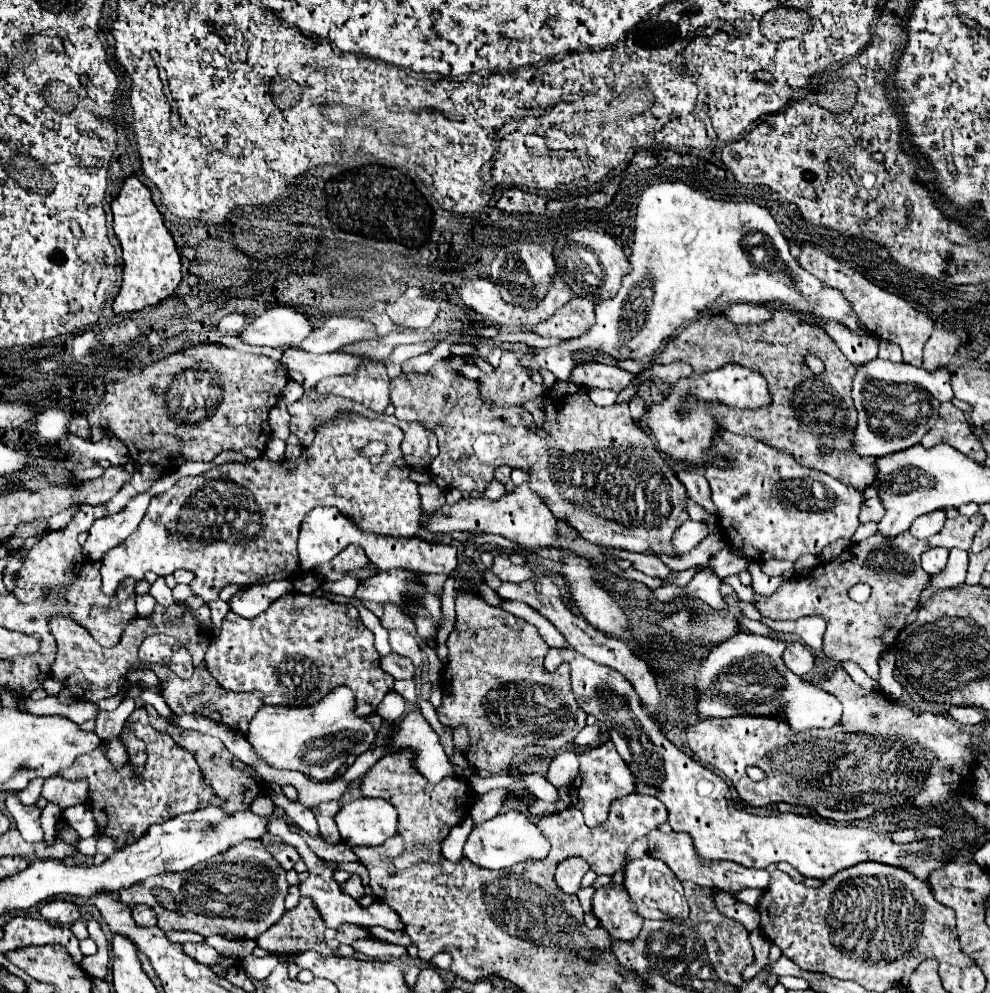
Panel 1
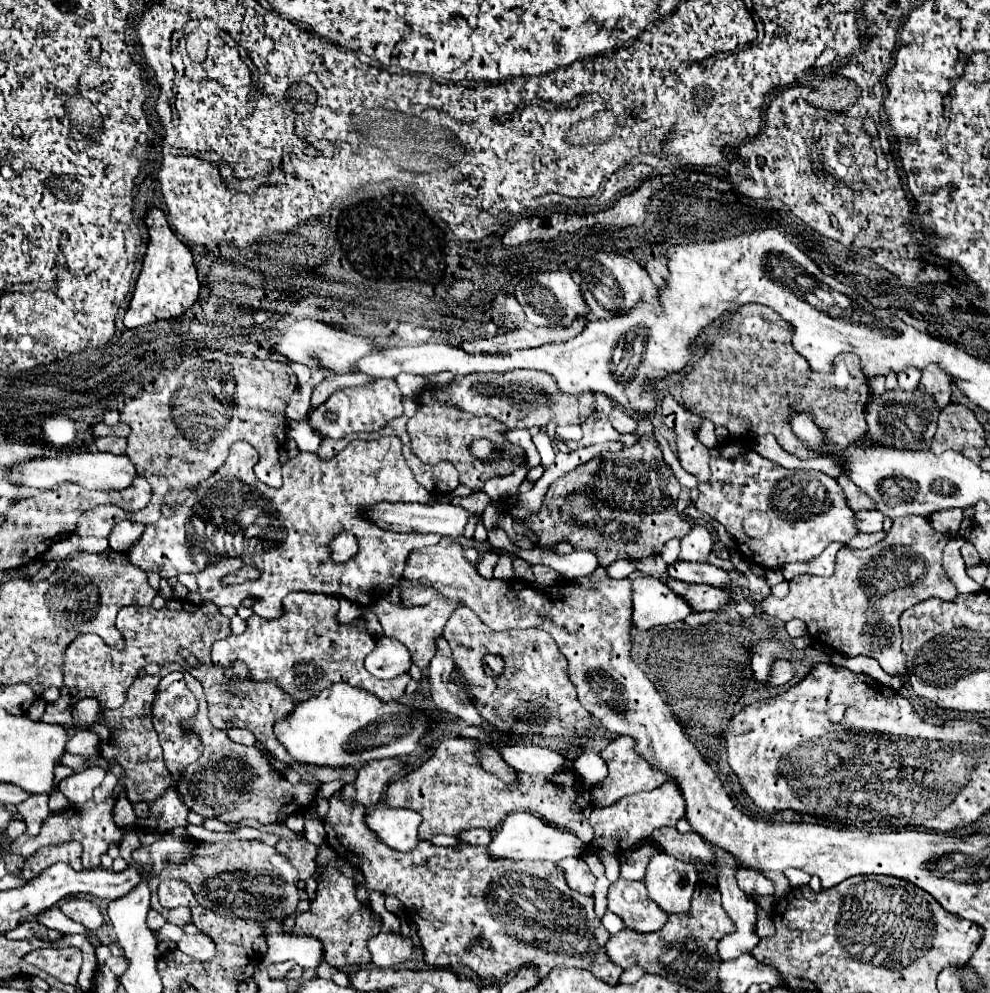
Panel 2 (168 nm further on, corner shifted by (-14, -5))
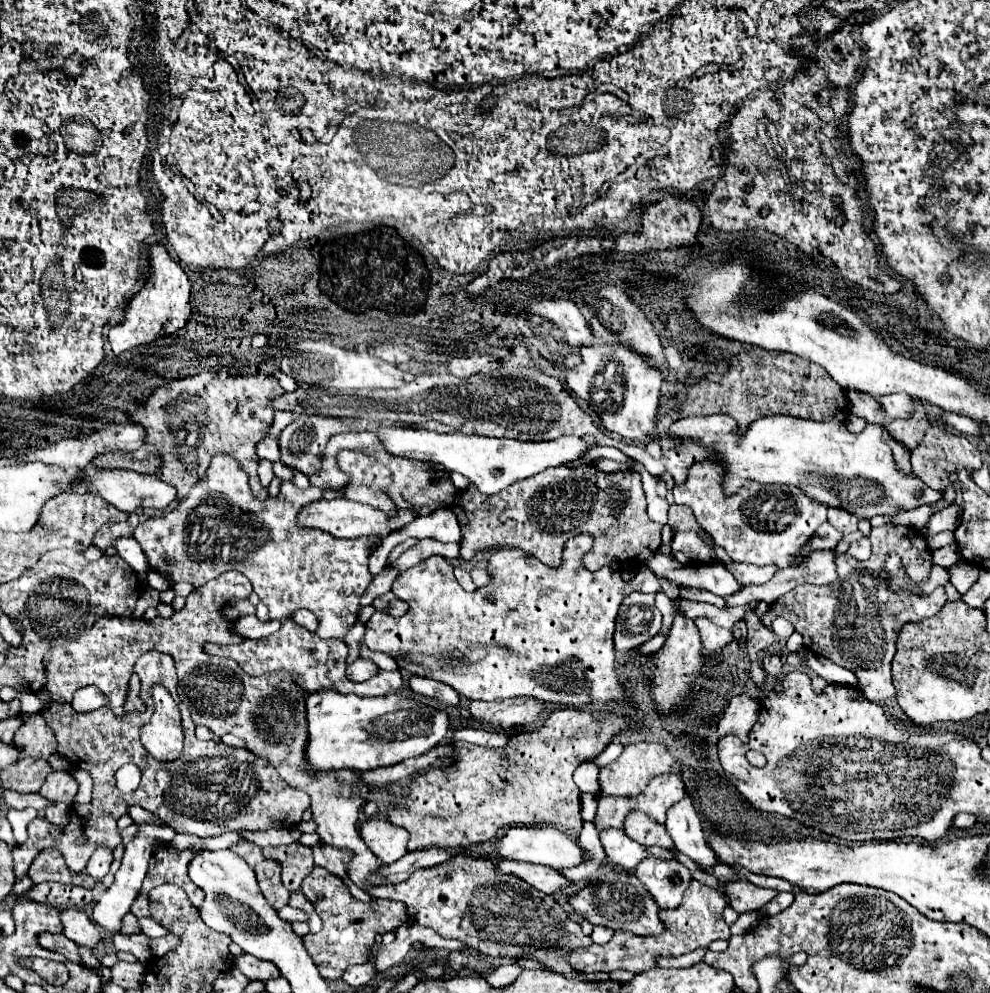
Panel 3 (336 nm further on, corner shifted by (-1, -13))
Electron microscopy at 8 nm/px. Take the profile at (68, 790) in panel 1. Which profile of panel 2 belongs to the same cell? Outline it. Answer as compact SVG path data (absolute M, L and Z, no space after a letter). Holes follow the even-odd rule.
M101 757L95 767L89 767L85 773L75 773L71 777L65 777L59 783L59 787L73 805L83 805L93 797L93 789L101 785L105 773L107 773L107 761Z

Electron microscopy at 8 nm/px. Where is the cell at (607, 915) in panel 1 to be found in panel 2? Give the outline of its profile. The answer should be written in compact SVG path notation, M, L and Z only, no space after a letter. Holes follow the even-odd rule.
M619 879L617 883L609 887L607 899L609 899L609 911L619 915L627 929L635 929L637 933L653 933L653 931L659 931L667 923L667 915L659 909L659 905L655 905L655 901L649 899L643 881Z

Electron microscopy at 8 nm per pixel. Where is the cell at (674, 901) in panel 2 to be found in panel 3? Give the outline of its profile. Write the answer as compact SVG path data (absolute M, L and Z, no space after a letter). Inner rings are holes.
M646 857L636 867L636 877L654 895L660 909L674 909L680 905L686 887L692 881L692 873L678 861L664 861Z

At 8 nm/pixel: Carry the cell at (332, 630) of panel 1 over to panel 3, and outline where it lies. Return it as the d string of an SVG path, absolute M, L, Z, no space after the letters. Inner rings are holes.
M284 619L280 631L272 633L266 639L244 639L238 645L220 647L214 643L206 645L206 651L210 655L224 655L232 657L248 675L268 675L276 669L286 669L298 685L304 689L304 693L312 693L320 687L334 689L340 693L356 693L360 697L372 697L372 695L386 695L386 693L398 693L402 687L402 675L400 671L380 671L366 683L354 683L346 677L346 655L348 649L342 641L324 641L316 633L310 633L308 629L300 627L292 619Z

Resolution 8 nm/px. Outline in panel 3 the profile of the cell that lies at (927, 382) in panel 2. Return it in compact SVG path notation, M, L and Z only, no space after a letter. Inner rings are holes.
M914 401L914 403L916 403L916 411L914 411L912 419L908 419L908 421L894 419L894 421L888 425L888 429L886 429L888 435L890 435L894 441L902 443L902 445L904 445L906 449L910 449L910 451L914 451L914 447L918 447L918 443L922 441L926 429L930 427L930 423L926 421L928 415L926 415L924 405L920 405L918 401Z

